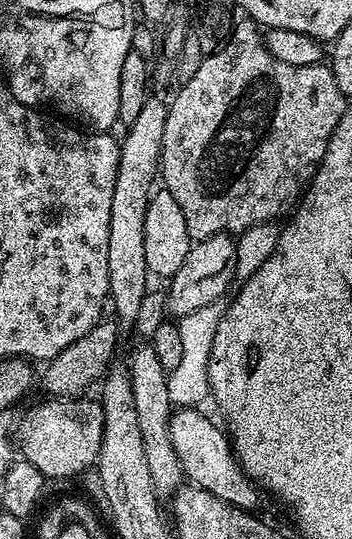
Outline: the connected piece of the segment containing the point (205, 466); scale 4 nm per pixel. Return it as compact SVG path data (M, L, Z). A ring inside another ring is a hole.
M182 407L173 410L169 417L169 437L174 453L180 462L181 472L188 475L193 484L206 493L218 497L223 503L241 507L244 511L255 512L260 503L262 491L249 475L240 468L236 454L232 451L229 436L220 431L196 407Z

